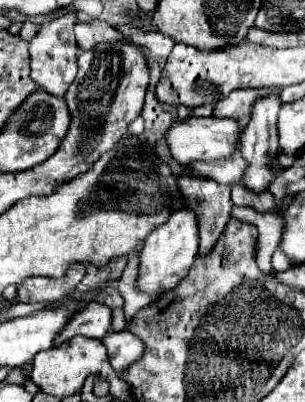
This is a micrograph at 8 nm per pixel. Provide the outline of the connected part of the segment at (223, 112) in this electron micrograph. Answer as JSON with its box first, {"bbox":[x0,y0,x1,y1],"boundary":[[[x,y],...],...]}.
{"bbox":[215,90,265,128],"boundary":[[[233,90],[229,98],[223,98],[215,106],[215,116],[217,118],[235,118],[239,126],[243,128],[249,124],[249,114],[253,114],[253,102],[261,98],[265,90]]]}

